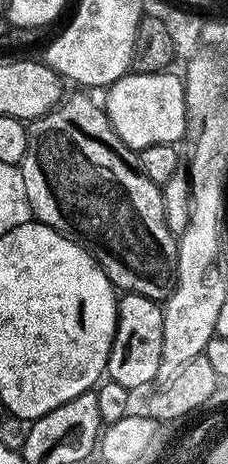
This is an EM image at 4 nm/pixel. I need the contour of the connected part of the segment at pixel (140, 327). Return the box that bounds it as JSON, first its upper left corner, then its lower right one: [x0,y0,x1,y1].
[105,293,164,391]

